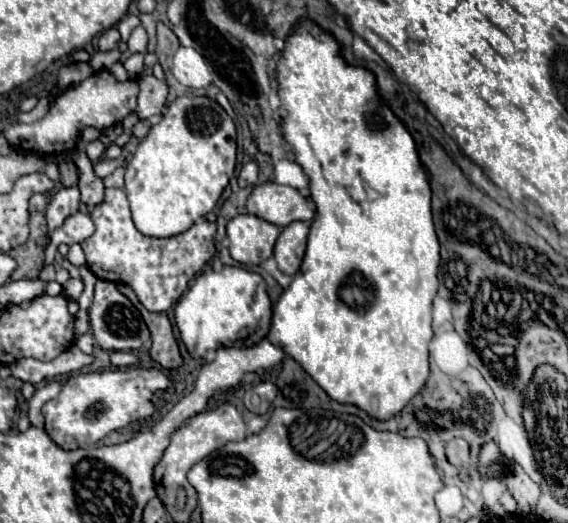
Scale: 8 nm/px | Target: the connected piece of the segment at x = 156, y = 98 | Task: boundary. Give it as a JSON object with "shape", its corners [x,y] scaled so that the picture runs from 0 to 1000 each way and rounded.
{"shape":[[[248,143],[241,159],[245,159],[245,193],[238,208],[241,224],[262,228],[266,220],[287,216],[294,189],[294,159],[269,143]]]}

